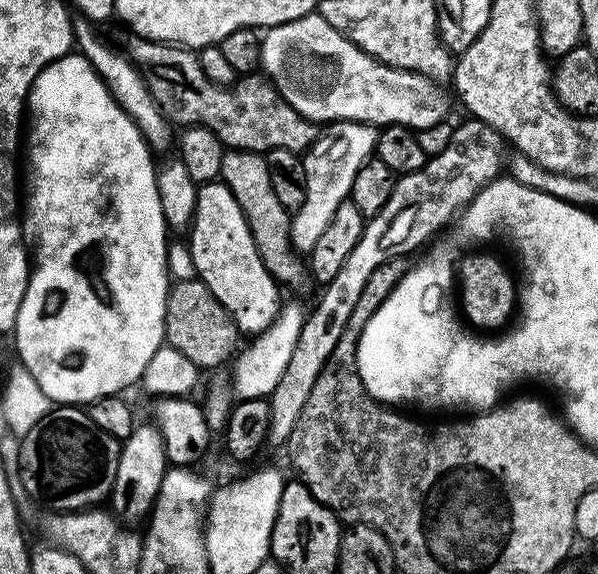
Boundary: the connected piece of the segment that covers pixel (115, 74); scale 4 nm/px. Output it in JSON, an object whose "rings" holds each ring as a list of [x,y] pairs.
{"rings":[[[78,17],[73,20],[74,43],[77,50],[90,62],[90,66],[98,76],[102,78],[102,83],[110,91],[111,97],[118,102],[122,112],[130,118],[136,125],[136,129],[142,135],[146,146],[151,152],[171,150],[172,144],[176,139],[176,131],[169,119],[163,115],[156,105],[144,77],[134,66],[133,61],[128,58],[121,50],[117,51],[114,47],[109,47],[100,36],[94,32],[95,24],[85,17]]]}

